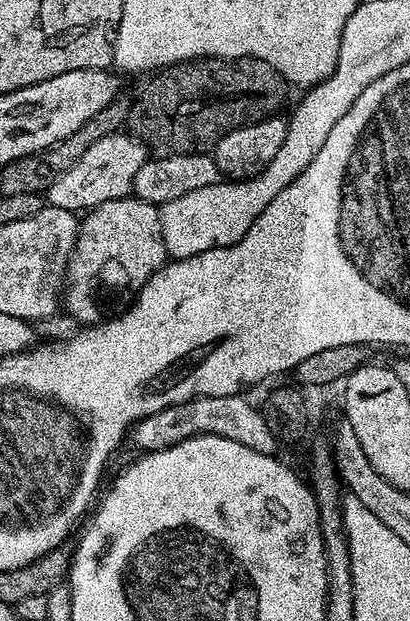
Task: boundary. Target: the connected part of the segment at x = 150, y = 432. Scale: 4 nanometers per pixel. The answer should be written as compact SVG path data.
M207 395L197 396L190 402L180 403L178 406L167 407L166 410L160 410L148 418L137 420L130 431L130 439L140 447L139 450L161 451L164 448L173 447L184 440L188 440L195 435L214 435L226 437L227 440L236 441L240 445L249 446L250 449L257 449L260 453L267 455L275 454L278 448L276 435L270 429L265 421L263 412L256 408L246 399L245 396L239 395Z

